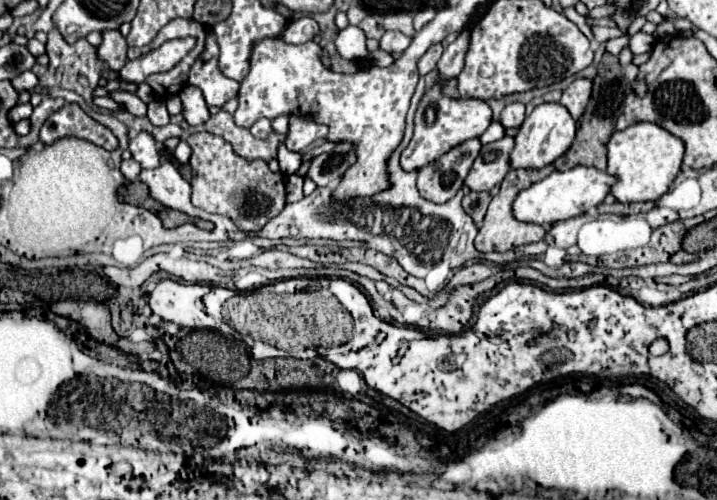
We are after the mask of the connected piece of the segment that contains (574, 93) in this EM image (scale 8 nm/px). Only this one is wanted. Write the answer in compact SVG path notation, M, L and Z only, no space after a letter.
M576 79L572 85L568 85L562 93L560 105L564 105L568 109L568 113L572 115L572 119L578 119L590 99L590 91L592 91L592 81L590 79Z

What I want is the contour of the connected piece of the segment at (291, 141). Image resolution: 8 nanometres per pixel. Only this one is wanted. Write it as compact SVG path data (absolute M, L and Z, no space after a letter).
M290 117L290 131L288 131L288 141L286 147L290 151L302 151L308 147L312 141L326 137L328 127L312 121L310 117Z

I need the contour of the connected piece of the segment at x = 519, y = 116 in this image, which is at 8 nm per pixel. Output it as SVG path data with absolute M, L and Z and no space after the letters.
M510 103L504 107L502 111L502 119L500 123L504 125L504 129L510 129L510 127L520 127L524 121L524 105L522 103Z

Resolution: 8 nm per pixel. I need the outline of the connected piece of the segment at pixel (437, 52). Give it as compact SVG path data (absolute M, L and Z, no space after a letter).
M436 43L434 47L430 47L430 49L422 55L422 59L418 61L418 71L420 71L420 75L426 75L426 73L430 73L430 71L436 69L436 63L438 63L442 51L444 51L444 47L442 47L440 43Z

